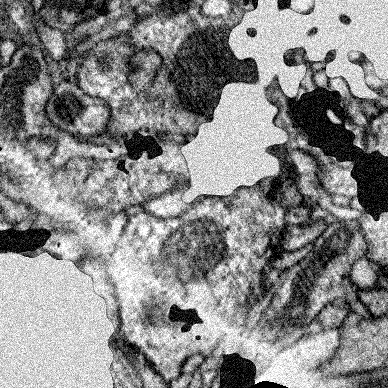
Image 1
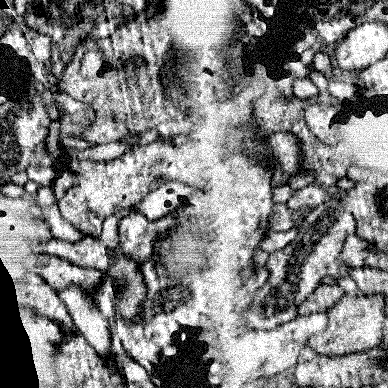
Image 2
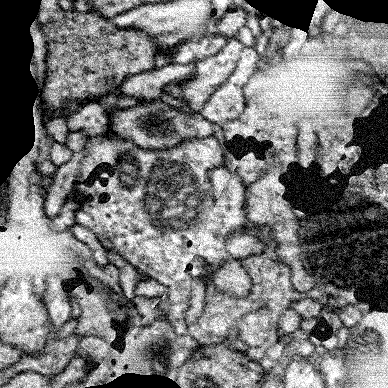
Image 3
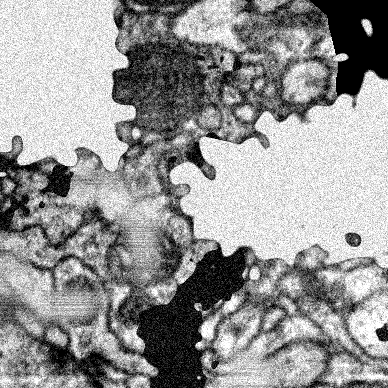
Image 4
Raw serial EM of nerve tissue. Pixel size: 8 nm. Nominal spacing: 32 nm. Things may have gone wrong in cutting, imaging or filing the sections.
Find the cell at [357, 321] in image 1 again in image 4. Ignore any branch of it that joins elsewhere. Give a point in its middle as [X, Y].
[300, 366]

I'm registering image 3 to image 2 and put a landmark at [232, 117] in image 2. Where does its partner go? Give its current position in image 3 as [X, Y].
[280, 250]

